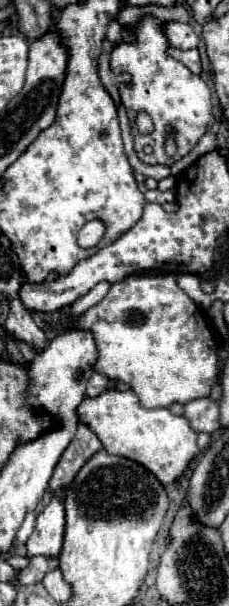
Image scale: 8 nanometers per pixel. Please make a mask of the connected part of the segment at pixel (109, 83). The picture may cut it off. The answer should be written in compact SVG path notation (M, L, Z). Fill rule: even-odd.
M104 40L104 48L102 48L102 56L100 56L100 80L104 84L104 88L110 92L110 96L116 100L116 104L120 104L120 96L118 96L118 78L116 74L110 70L110 52L112 52L112 44L108 44L108 40Z

